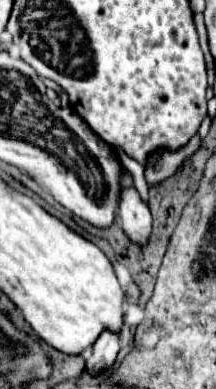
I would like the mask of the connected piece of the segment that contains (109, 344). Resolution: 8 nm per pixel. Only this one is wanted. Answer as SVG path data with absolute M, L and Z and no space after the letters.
M110 329L102 331L102 335L96 339L96 343L92 347L92 353L86 355L86 369L90 373L98 373L98 371L108 369L114 363L118 351L120 351L118 333L110 331Z

